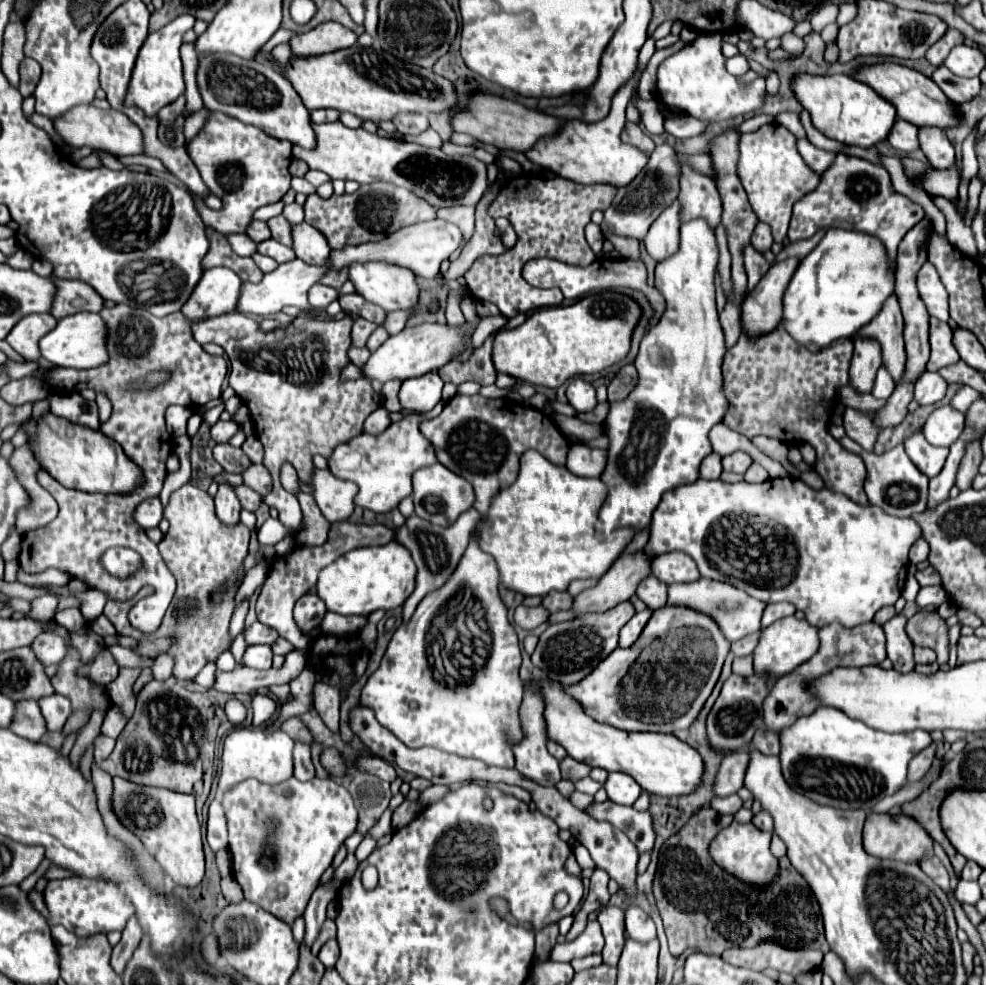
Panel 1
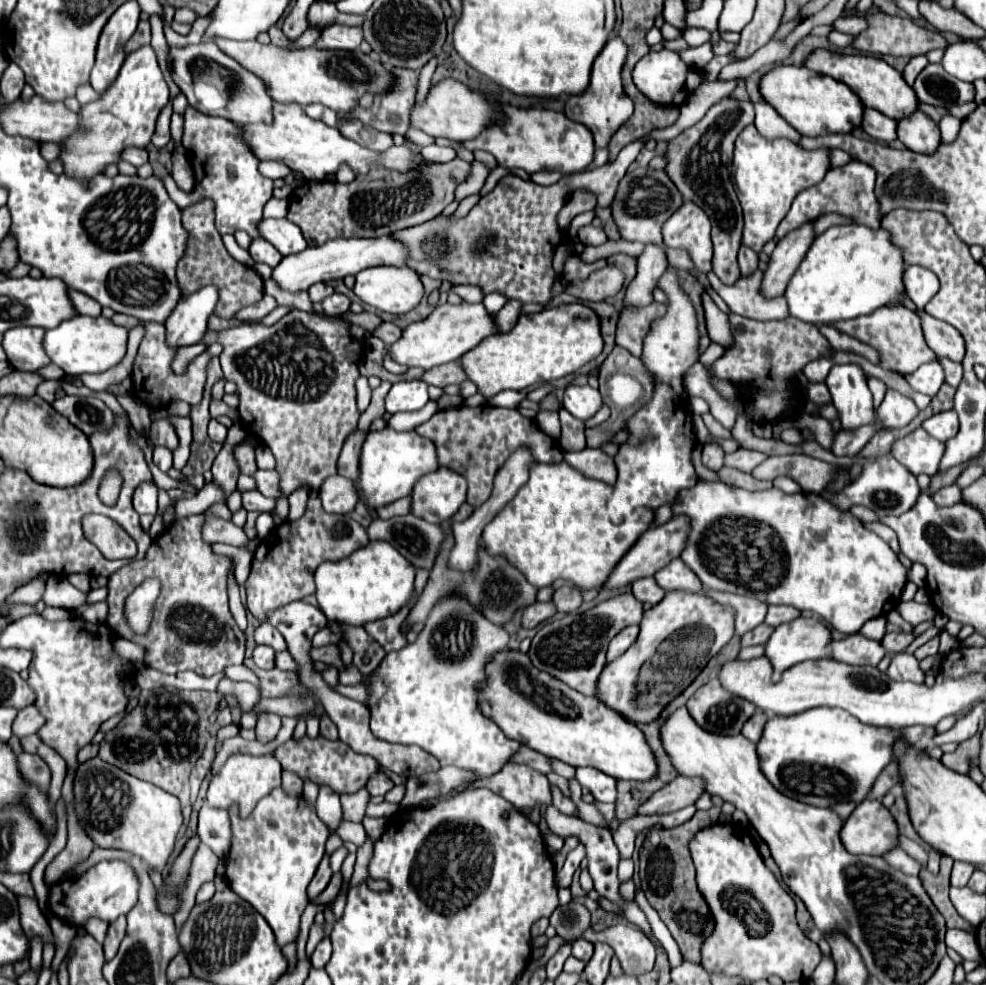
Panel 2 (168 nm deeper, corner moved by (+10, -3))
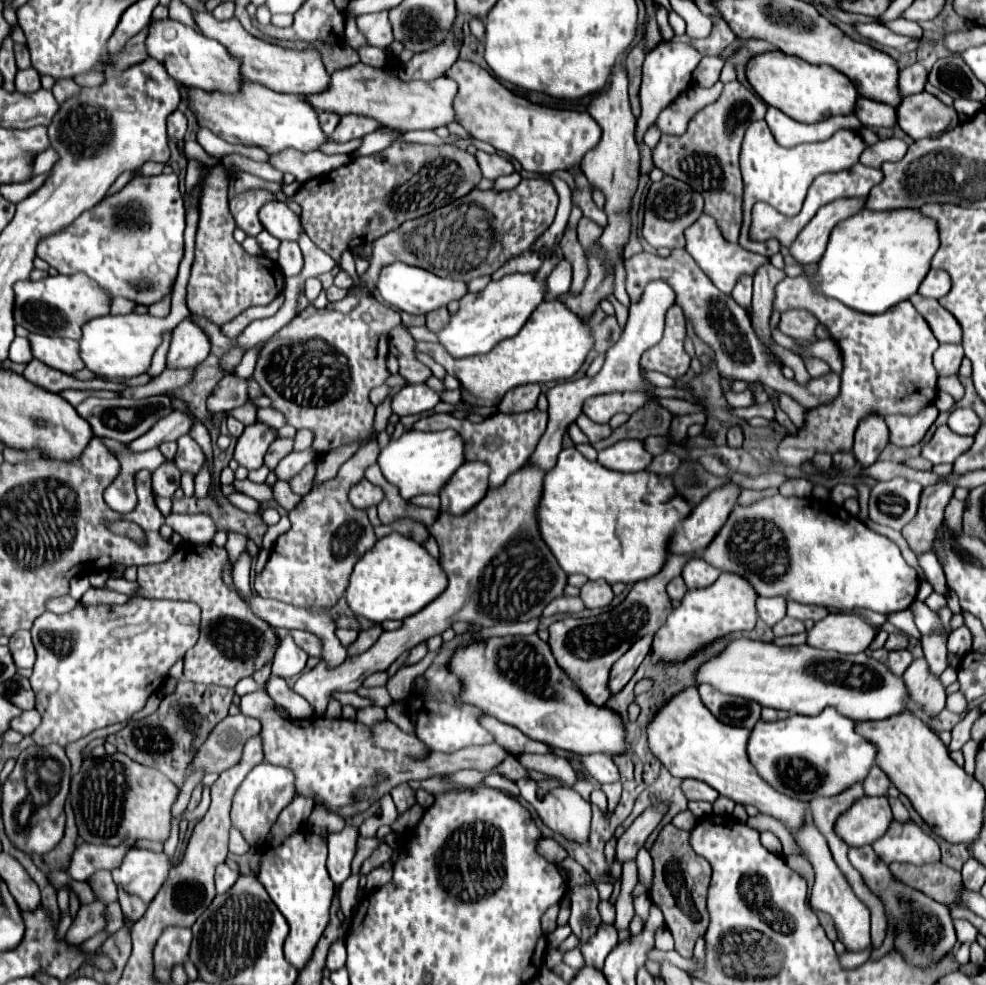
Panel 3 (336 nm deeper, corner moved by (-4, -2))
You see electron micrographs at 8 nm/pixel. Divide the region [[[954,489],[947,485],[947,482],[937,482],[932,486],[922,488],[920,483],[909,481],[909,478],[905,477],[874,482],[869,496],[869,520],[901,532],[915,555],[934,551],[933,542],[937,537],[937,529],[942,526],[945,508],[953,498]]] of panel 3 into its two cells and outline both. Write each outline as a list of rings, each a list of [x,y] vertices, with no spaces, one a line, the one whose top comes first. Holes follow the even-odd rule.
[[[905,477],[872,483],[869,520],[902,532],[902,528],[916,516],[922,489],[920,483]]]
[[[937,482],[922,489],[916,516],[901,532],[915,555],[934,551],[937,529],[942,526],[945,508],[953,498],[954,489],[947,482]]]

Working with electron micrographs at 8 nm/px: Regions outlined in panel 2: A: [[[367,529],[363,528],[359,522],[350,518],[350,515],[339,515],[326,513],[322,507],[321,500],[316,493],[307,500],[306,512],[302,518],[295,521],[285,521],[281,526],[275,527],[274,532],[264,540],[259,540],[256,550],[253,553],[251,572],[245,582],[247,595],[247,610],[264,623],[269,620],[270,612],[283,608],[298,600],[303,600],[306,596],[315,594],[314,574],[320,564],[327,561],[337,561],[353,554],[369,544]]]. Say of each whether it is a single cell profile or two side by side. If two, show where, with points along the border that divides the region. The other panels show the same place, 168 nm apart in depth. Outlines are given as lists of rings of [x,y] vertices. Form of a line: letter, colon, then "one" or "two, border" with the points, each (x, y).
A: one

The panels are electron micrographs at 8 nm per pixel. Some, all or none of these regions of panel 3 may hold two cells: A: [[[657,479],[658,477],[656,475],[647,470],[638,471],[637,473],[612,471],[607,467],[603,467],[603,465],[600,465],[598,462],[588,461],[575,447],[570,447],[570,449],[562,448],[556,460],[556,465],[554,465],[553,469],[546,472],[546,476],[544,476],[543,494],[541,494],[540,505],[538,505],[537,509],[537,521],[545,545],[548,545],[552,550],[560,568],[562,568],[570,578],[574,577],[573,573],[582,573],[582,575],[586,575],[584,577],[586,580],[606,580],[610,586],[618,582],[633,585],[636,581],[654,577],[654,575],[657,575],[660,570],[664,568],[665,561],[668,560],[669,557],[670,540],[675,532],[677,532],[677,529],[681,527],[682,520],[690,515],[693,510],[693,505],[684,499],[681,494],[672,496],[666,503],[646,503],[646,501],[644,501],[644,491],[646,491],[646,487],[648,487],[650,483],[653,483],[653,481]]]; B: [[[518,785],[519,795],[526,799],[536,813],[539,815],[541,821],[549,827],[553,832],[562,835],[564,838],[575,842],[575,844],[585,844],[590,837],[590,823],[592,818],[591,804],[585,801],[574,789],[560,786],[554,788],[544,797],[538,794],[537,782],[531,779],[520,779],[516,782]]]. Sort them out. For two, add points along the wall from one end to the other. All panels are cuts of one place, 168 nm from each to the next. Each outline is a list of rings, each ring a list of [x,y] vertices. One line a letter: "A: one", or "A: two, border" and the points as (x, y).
A: one
B: one

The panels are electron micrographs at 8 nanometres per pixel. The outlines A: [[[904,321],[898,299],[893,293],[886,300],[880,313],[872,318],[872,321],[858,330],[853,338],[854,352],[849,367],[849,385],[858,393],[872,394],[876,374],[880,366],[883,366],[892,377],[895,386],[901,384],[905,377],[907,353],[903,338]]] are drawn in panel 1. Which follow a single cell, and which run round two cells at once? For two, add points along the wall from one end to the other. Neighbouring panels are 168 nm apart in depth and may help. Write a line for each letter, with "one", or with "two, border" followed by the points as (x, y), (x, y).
A: two, border (855, 337), (872, 338), (879, 345), (882, 365)

